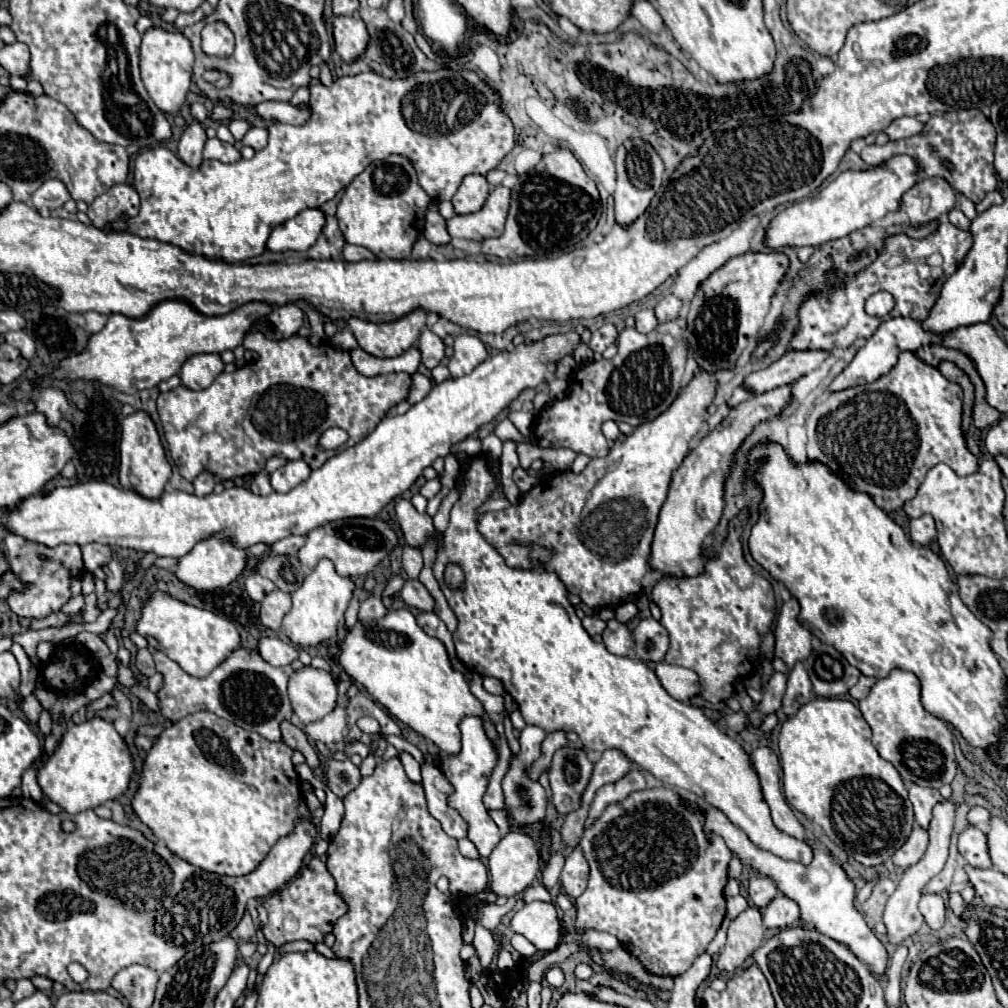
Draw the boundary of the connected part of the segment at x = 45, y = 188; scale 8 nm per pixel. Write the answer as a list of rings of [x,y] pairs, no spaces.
[[[47,179],[35,193],[33,193],[33,205],[35,209],[57,209],[63,207],[63,203],[71,199],[65,183],[61,179]]]

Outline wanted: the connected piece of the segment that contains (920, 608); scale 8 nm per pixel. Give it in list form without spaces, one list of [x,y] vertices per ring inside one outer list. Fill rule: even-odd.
[[[763,441],[763,443],[755,445],[747,453],[747,463],[749,463],[749,469],[745,471],[745,475],[751,477],[755,481],[755,485],[759,485],[763,491],[763,497],[759,501],[759,519],[753,525],[751,537],[749,537],[749,551],[751,551],[751,557],[763,569],[767,569],[775,581],[783,583],[789,589],[789,593],[799,601],[799,605],[801,605],[799,623],[807,631],[811,631],[815,637],[819,637],[823,643],[829,643],[839,653],[843,653],[843,657],[851,665],[855,665],[863,675],[871,675],[871,677],[881,679],[881,677],[887,677],[891,669],[903,669],[903,671],[915,673],[921,679],[921,701],[929,713],[933,713],[935,717],[939,717],[943,721],[953,723],[961,731],[961,735],[975,747],[987,749],[987,747],[995,745],[999,741],[1001,725],[1003,725],[1005,715],[1007,715],[1007,693],[1005,693],[1007,675],[1003,673],[995,653],[989,647],[991,631],[963,605],[963,601],[959,599],[959,593],[957,593],[957,585],[951,581],[945,563],[929,547],[913,547],[913,543],[905,535],[905,531],[883,509],[879,509],[867,493],[853,491],[841,477],[837,477],[831,469],[827,469],[827,465],[823,465],[819,461],[795,463],[785,453],[785,449],[775,441]],[[939,621],[943,621],[943,627],[937,625]]]

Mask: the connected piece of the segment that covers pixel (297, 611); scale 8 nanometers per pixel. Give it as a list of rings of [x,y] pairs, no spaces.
[[[321,559],[315,565],[315,569],[305,577],[303,585],[293,593],[293,607],[283,617],[283,631],[295,645],[303,645],[303,647],[315,647],[321,641],[331,639],[337,633],[339,623],[343,621],[353,591],[355,591],[355,583],[351,579],[337,575],[333,561]]]

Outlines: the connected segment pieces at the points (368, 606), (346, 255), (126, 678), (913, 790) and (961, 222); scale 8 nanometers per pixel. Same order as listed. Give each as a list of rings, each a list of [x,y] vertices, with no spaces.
[[[371,595],[369,599],[361,601],[361,609],[359,609],[359,619],[361,621],[371,621],[371,619],[379,619],[387,613],[389,609],[383,605],[379,595]]]
[[[345,245],[345,249],[343,249],[343,259],[345,259],[345,261],[375,261],[377,257],[375,257],[367,247]]]
[[[116,659],[118,665],[118,681],[120,684],[127,688],[132,688],[135,684],[138,684],[137,678],[128,666],[124,666],[121,662]]]
[[[913,783],[909,787],[909,801],[913,803],[913,811],[915,811],[915,821],[927,829],[929,821],[931,821],[931,807],[937,801],[943,801],[943,797],[939,795],[937,789],[929,789],[929,787],[921,787],[917,783]]]
[[[954,208],[949,212],[948,218],[949,222],[959,229],[968,231],[971,226],[971,220],[969,220],[964,213],[957,208]]]

